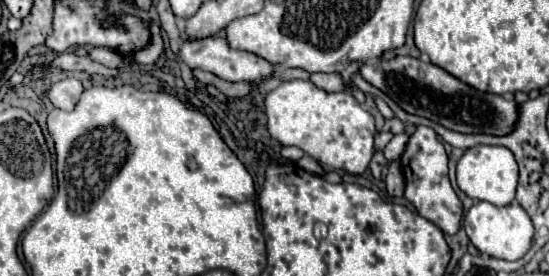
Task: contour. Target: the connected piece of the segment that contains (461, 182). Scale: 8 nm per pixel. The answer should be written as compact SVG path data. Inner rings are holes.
M474 146L464 152L456 166L456 180L460 190L472 200L486 200L494 206L508 206L516 196L518 186L518 164L514 154L506 146Z

